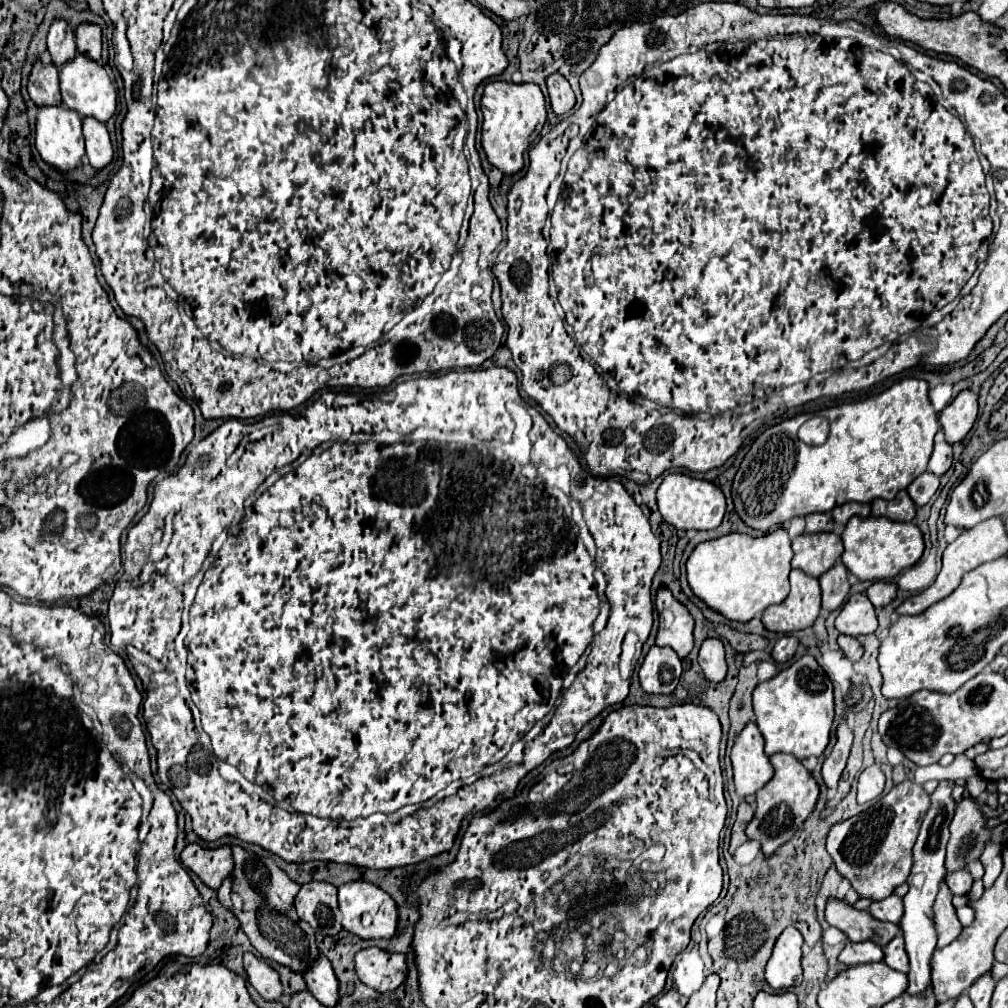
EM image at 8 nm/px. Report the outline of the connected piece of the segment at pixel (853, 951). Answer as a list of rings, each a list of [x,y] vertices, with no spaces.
[[[848,942],[846,948],[840,952],[840,962],[846,966],[856,966],[856,964],[868,964],[868,962],[882,962],[884,952],[880,946],[874,942]]]

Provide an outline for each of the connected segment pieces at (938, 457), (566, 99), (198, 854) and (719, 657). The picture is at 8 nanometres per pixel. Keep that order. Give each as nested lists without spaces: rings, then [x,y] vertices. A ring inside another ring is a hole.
[[[940,442],[934,446],[934,452],[930,456],[930,464],[928,464],[928,472],[942,476],[948,468],[952,466],[952,446],[948,442]]]
[[[552,74],[548,78],[548,96],[550,96],[552,112],[558,114],[558,116],[566,114],[574,106],[574,102],[576,102],[574,92],[572,92],[568,80],[562,78],[560,74]]]
[[[188,844],[182,850],[180,860],[206,886],[214,890],[218,890],[220,882],[232,872],[232,852],[228,846],[202,848],[200,844]]]
[[[706,638],[698,650],[698,664],[710,682],[720,682],[726,676],[724,642],[716,638]]]

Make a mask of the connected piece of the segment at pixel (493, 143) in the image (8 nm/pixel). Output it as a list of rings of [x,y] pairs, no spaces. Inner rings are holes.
[[[488,82],[480,100],[482,110],[482,148],[492,166],[504,174],[514,174],[524,166],[524,152],[540,134],[546,122],[546,102],[538,84]]]

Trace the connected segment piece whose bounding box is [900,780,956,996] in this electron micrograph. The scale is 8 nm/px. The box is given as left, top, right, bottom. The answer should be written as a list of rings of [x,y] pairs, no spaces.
[[[940,780],[938,788],[930,794],[930,808],[922,820],[918,840],[914,844],[914,866],[912,874],[908,876],[908,894],[904,896],[904,916],[900,920],[900,928],[906,940],[906,954],[910,958],[910,970],[908,970],[908,990],[906,994],[916,996],[922,994],[930,986],[930,974],[932,974],[932,952],[936,948],[936,932],[932,926],[932,902],[938,894],[938,884],[944,878],[944,854],[946,854],[946,842],[950,838],[948,826],[952,822],[956,800],[952,798],[954,782]]]

